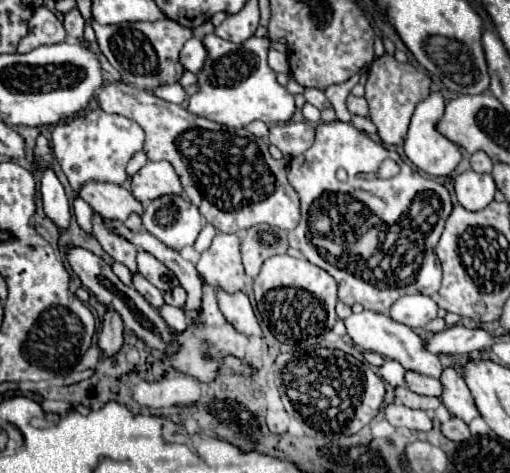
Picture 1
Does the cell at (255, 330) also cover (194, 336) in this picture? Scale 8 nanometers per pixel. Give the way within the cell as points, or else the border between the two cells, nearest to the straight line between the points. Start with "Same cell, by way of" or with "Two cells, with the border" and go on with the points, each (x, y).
Two cells, with the border (216, 290), (218, 304), (226, 320), (238, 332), (249, 337)

